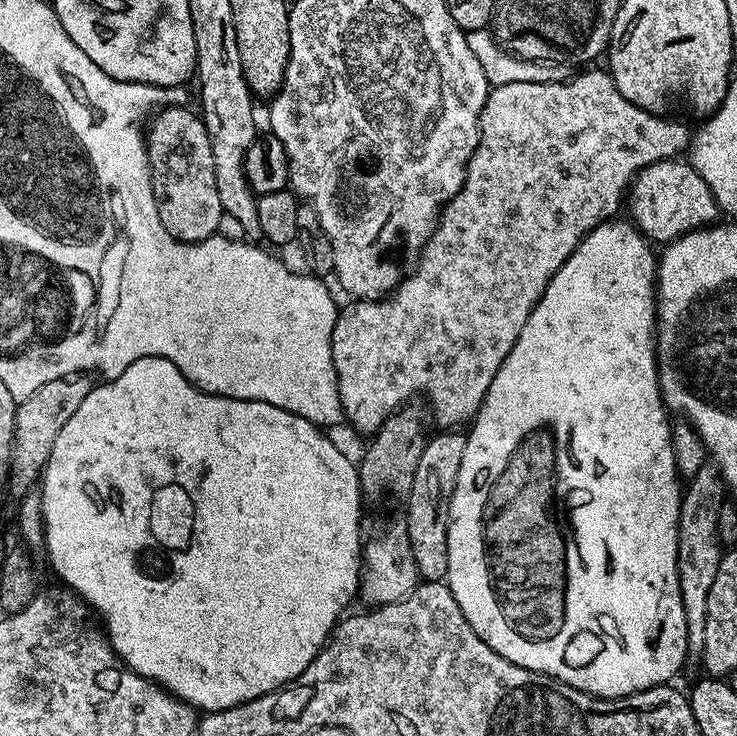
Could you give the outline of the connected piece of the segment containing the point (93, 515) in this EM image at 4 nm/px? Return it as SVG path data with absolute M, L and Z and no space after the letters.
M157 356L138 358L138 362L126 366L126 370L122 370L120 376L105 379L100 383L93 386L90 394L86 394L82 406L78 406L78 410L74 410L70 422L66 422L66 426L62 426L58 438L54 438L54 450L50 450L48 465L44 467L42 483L38 488L41 496L42 514L44 515L46 557L48 556L49 562L52 563L53 570L69 584L67 587L77 597L83 598L92 608L94 606L98 611L104 612L104 620L108 623L108 628L106 627L107 639L110 641L111 648L117 657L127 667L137 672L139 676L143 676L144 679L163 686L167 691L197 709L223 710L235 708L248 700L257 700L259 696L264 696L278 687L295 681L296 677L301 676L306 670L306 666L310 666L310 662L315 660L316 655L320 653L320 649L324 647L328 637L331 636L333 628L341 619L342 613L345 611L343 608L351 600L355 601L357 599L360 590L360 570L362 567L360 500L362 501L362 493L357 465L353 461L351 464L348 461L347 454L328 437L328 434L321 431L317 425L306 422L306 418L298 418L298 414L290 414L286 410L282 410L278 406L270 406L266 402L235 400L225 396L214 396L211 392L202 392L182 375L178 370L178 366L174 366L174 362L170 362L166 358L158 358Z

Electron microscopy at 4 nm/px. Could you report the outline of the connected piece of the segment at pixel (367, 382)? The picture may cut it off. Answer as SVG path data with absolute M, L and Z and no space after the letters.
M588 70L577 71L580 73L576 77L572 76L564 81L514 82L493 87L486 98L486 106L482 106L480 111L480 141L468 163L468 173L462 190L458 190L452 201L445 204L431 238L420 252L420 260L415 268L387 296L378 300L348 302L352 304L346 305L345 308L343 305L339 309L332 335L332 361L338 378L338 394L344 420L352 423L358 431L375 434L386 422L388 415L409 403L415 397L412 396L415 392L425 392L428 395L426 404L437 429L456 430L475 420L476 411L486 398L486 390L490 390L490 382L494 382L494 374L498 374L502 362L506 362L510 350L514 350L514 342L518 342L518 334L522 334L526 318L530 318L534 306L542 298L554 274L558 274L558 270L568 261L570 254L574 254L576 247L589 232L593 232L600 224L611 221L615 217L612 215L619 208L621 211L634 177L643 168L659 160L679 157L680 151L689 147L690 128L688 132L682 121L664 120L668 118L631 104L626 98L622 98L607 71L584 71Z

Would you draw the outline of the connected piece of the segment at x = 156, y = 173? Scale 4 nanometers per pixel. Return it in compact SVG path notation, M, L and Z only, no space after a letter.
M164 106L146 124L148 169L158 218L175 240L183 240L185 244L211 241L218 233L218 218L224 213L218 198L218 182L214 178L214 150L210 150L210 138L203 119L193 109L192 112L188 106Z

